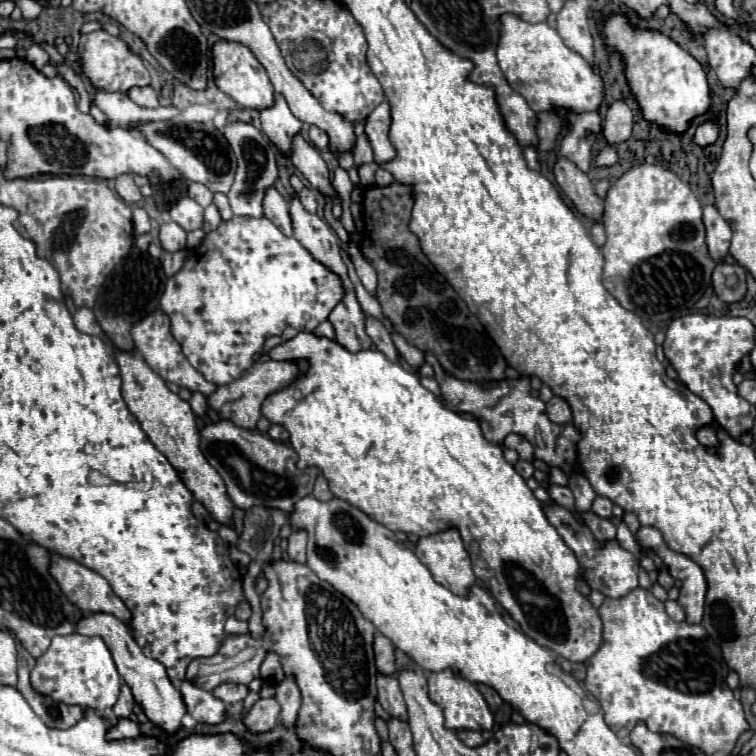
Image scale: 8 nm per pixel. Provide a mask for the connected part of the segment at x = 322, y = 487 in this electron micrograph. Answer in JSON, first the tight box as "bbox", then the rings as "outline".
{"bbox":[313,475,333,501],"outline":[[[319,475],[317,481],[315,481],[313,497],[319,499],[319,501],[329,501],[329,499],[333,497],[333,493],[331,493],[331,489],[329,489],[329,485],[327,485],[327,479],[325,479],[323,475]]]}

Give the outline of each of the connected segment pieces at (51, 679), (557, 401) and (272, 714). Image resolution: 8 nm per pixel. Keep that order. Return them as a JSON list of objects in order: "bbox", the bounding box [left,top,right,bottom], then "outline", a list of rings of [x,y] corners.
[{"bbox":[31,633,121,711],"outline":[[[73,633],[65,637],[53,637],[51,647],[37,659],[37,665],[31,671],[31,685],[37,693],[51,697],[57,703],[81,705],[101,711],[115,705],[119,697],[121,677],[101,637],[85,637]]]},{"bbox":[547,395,571,425],"outline":[[[553,395],[551,401],[547,403],[547,415],[549,415],[551,421],[563,425],[563,423],[571,421],[571,407],[567,405],[567,401],[563,397]]]},{"bbox":[243,699,281,735],"outline":[[[259,699],[249,711],[249,715],[243,719],[243,725],[255,735],[273,731],[279,721],[279,711],[281,707],[275,699]]]}]

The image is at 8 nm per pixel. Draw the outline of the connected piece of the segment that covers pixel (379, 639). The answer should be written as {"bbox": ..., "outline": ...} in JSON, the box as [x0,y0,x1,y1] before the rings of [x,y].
{"bbox":[375,633,395,675],"outline":[[[381,633],[375,635],[375,663],[381,675],[395,675],[395,655],[393,655],[393,643],[387,641]]]}

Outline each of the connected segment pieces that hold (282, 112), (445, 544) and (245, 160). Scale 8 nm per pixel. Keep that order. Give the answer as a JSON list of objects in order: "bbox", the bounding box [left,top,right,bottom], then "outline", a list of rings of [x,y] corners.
[{"bbox":[261,95,303,157],"outline":[[[275,95],[275,105],[261,111],[261,127],[263,127],[263,133],[275,143],[275,147],[283,155],[289,157],[293,137],[299,135],[303,123],[297,117],[293,117],[287,101],[283,101],[283,97]]]},{"bbox":[415,529,475,597],"outline":[[[457,529],[421,537],[415,555],[431,569],[435,581],[447,585],[455,595],[465,597],[475,583],[471,559]]]},{"bbox":[223,123,277,217],"outline":[[[229,123],[223,131],[225,139],[229,141],[235,157],[237,157],[237,175],[231,191],[227,193],[233,215],[247,215],[247,217],[263,217],[263,197],[269,187],[273,187],[277,179],[277,163],[275,163],[275,147],[273,143],[253,125],[249,123]]]}]

